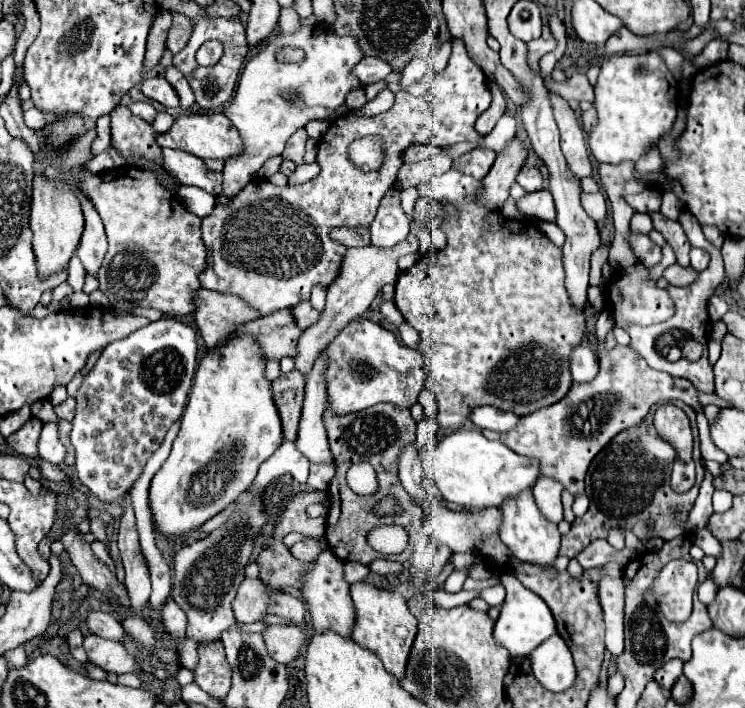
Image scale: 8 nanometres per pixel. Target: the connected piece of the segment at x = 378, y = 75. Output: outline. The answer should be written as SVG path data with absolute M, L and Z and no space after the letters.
M364 57L352 71L364 85L374 83L374 81L382 81L392 73L392 65L388 65L388 61L380 59L380 57Z

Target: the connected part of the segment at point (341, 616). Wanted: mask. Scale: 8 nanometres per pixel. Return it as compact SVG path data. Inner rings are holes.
M322 551L320 557L314 561L314 569L304 575L304 583L300 589L300 597L308 607L310 621L314 625L314 631L334 631L342 637L350 637L352 625L354 625L354 605L350 597L350 585L344 581L342 573L342 561L330 551Z

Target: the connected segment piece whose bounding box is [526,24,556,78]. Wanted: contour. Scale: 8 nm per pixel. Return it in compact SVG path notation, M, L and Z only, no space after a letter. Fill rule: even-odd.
M544 24L542 28L542 35L540 38L526 43L528 50L528 64L529 67L534 70L540 77L543 78L541 71L539 71L539 60L546 53L552 51L556 47L556 40L552 37L550 33L550 28L548 24Z

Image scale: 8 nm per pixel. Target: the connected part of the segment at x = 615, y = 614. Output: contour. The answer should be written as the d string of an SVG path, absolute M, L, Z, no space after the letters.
M606 577L600 581L598 595L606 623L606 649L620 655L624 649L624 581Z

